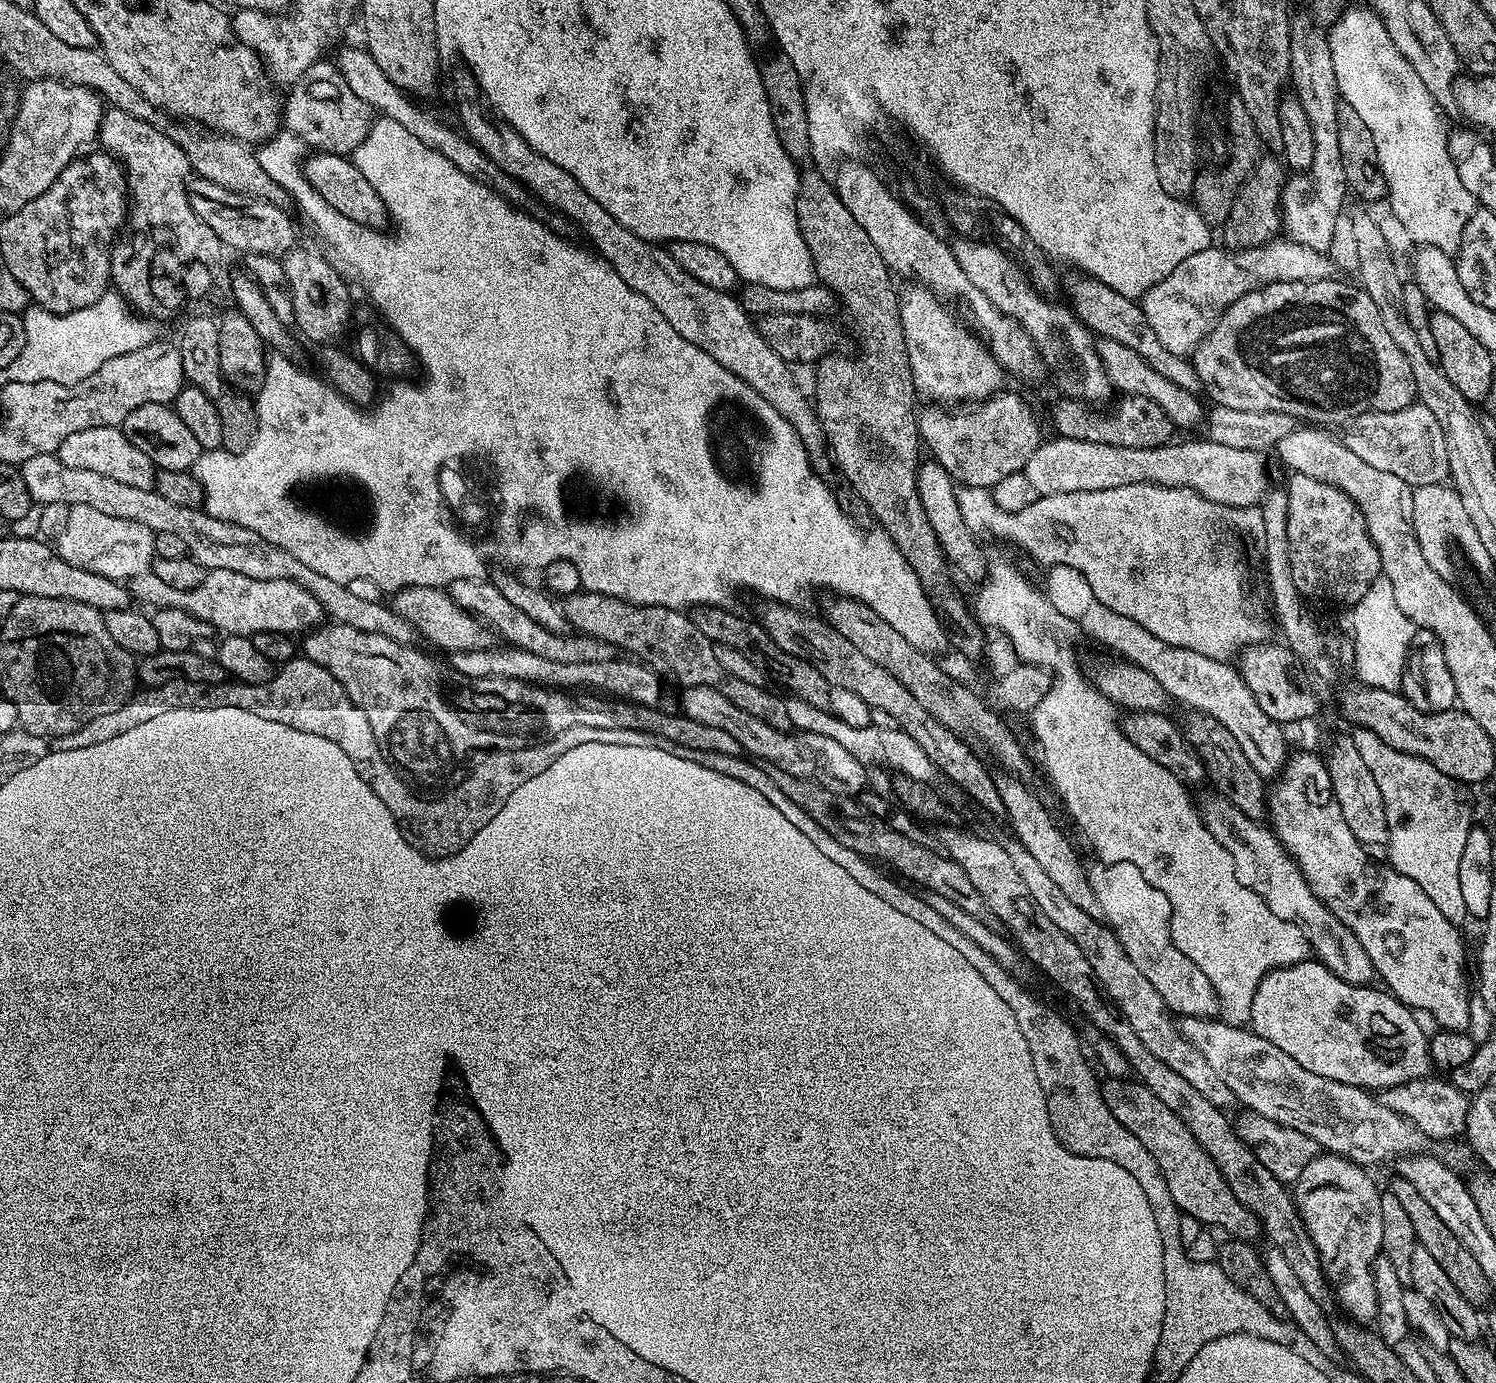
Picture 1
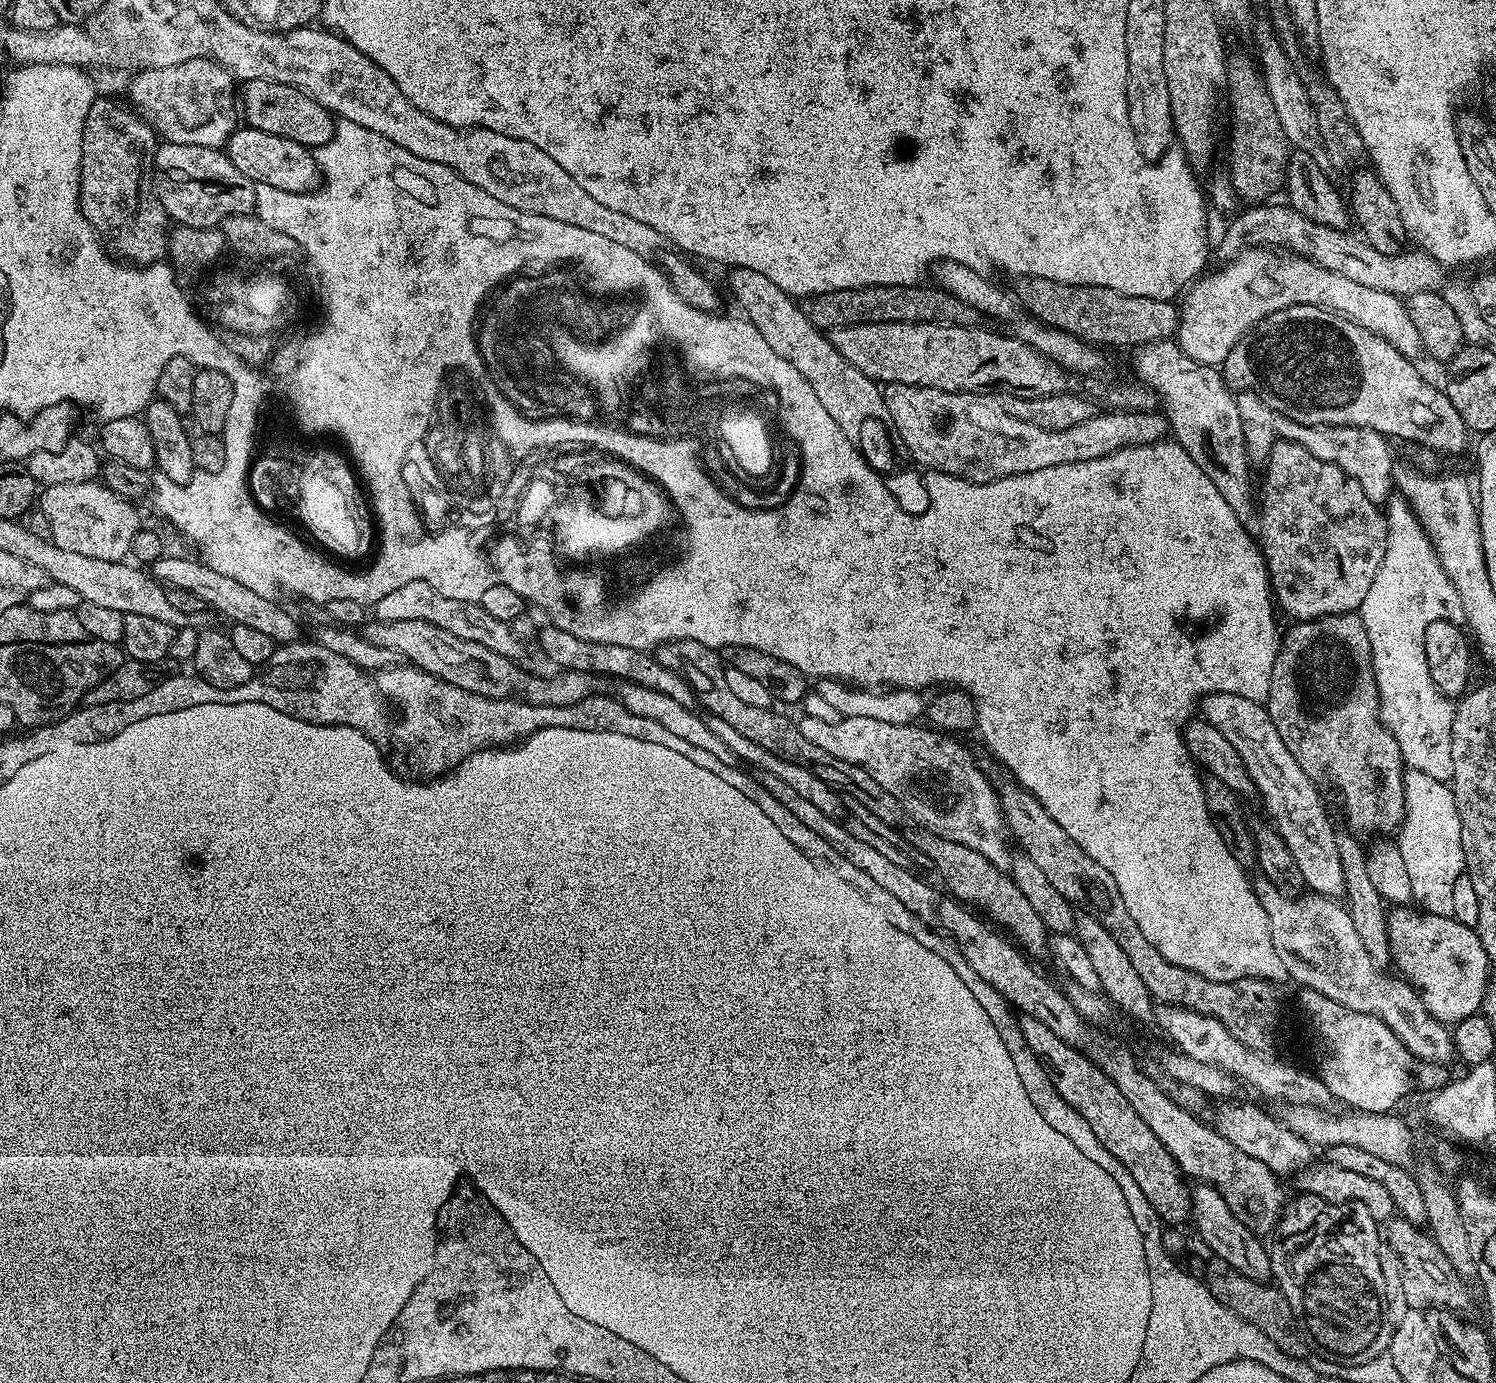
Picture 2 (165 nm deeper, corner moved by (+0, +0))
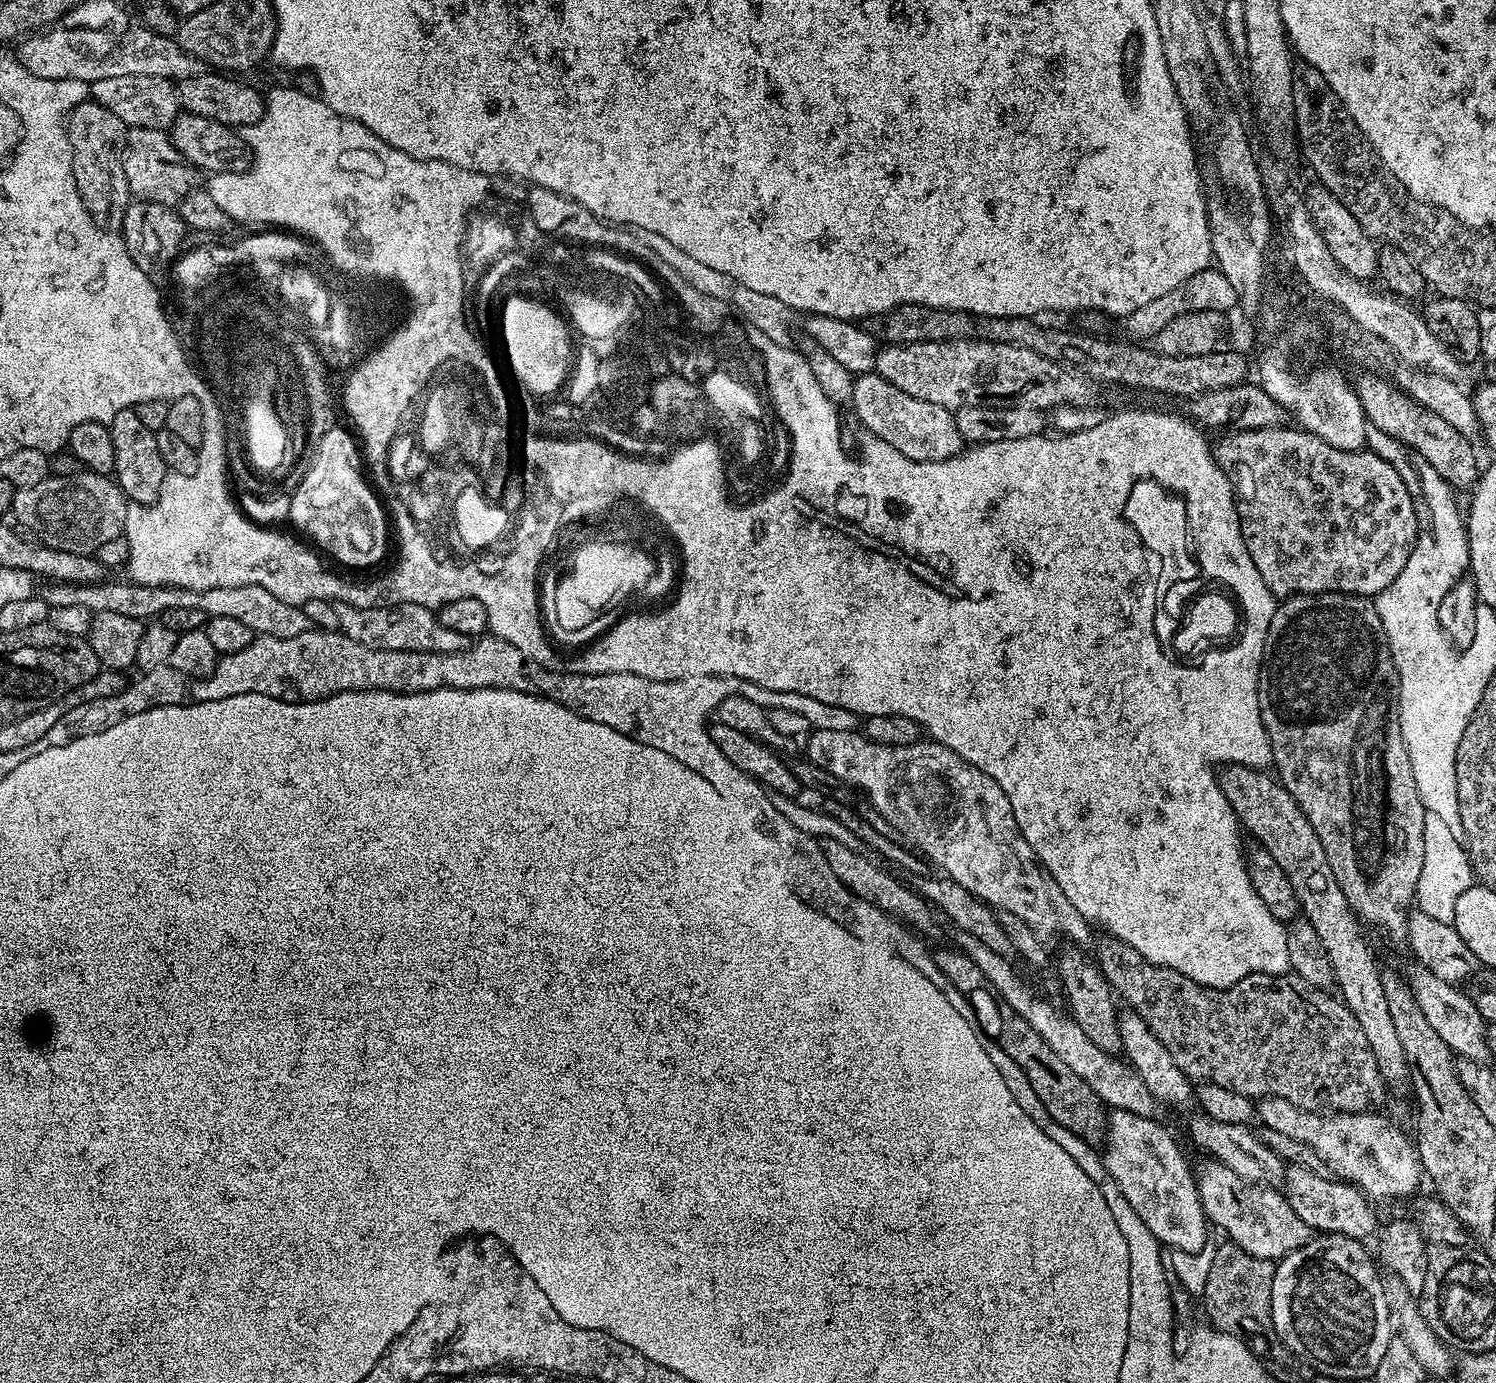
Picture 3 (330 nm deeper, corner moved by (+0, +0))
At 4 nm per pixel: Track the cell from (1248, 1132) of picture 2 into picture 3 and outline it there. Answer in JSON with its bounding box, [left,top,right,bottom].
[1282,1164,1376,1241]

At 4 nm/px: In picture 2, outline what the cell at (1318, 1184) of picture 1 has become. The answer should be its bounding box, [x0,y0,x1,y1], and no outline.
[1268,1191,1390,1366]

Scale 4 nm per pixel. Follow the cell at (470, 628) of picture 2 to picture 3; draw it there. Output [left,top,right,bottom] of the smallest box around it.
[336,604,469,652]

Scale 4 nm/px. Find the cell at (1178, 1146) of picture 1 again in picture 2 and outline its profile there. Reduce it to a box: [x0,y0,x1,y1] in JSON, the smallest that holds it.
[1018,1015,1192,1225]

